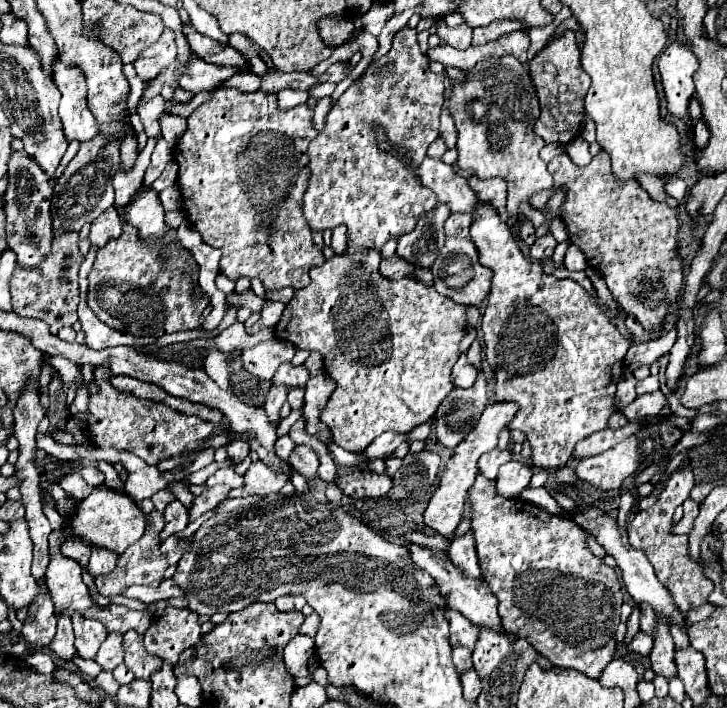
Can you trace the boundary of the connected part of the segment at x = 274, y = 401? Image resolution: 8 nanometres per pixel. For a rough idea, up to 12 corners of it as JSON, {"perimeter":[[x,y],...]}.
{"perimeter":[[272,384],[264,396],[264,410],[276,424],[286,402],[286,386]]}

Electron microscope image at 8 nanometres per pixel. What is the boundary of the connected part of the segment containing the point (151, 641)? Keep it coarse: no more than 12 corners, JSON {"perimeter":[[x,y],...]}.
{"perimeter":[[154,612],[146,652],[176,664],[200,640],[198,612]]}

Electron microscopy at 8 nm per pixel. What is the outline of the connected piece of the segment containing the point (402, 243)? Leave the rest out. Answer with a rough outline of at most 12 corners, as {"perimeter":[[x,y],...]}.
{"perimeter":[[438,202],[412,232],[396,254],[430,268],[444,246],[450,206]]}

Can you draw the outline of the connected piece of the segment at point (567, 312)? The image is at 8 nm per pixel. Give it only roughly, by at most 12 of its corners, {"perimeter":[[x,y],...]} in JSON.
{"perimeter":[[490,202],[470,238],[496,402],[532,464],[608,426],[630,342],[528,260]]}

